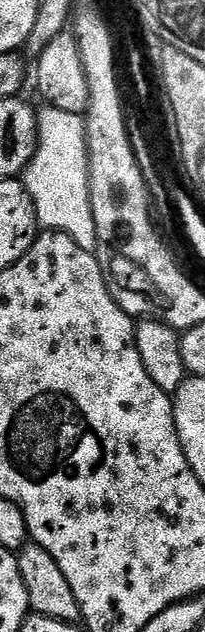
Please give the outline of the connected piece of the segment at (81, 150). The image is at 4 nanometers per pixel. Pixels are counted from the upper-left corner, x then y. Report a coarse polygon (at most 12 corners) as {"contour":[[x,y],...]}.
{"contour":[[50,105],[22,182],[38,222],[98,248],[85,118]]}

